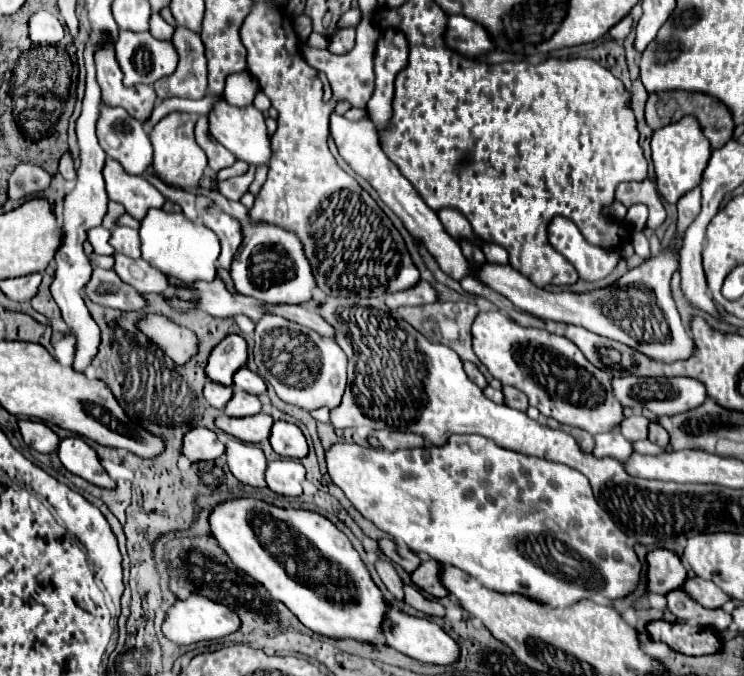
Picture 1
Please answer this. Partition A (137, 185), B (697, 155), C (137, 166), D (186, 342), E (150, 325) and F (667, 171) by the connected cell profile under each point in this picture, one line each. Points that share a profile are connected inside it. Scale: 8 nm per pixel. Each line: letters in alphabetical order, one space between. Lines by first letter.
A
B F
C
D E

